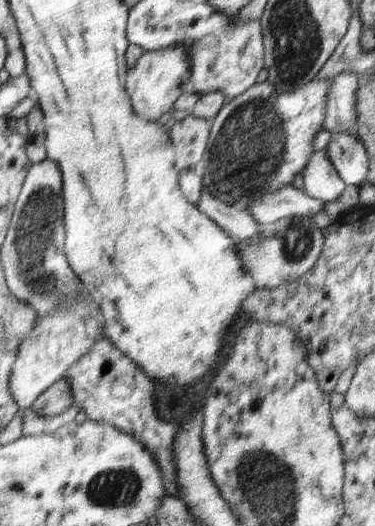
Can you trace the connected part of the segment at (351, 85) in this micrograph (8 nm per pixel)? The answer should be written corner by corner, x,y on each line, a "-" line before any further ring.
352,71
328,79
329,92
325,112
325,127
330,134
338,131
350,131
357,134
356,98
359,88
359,75

